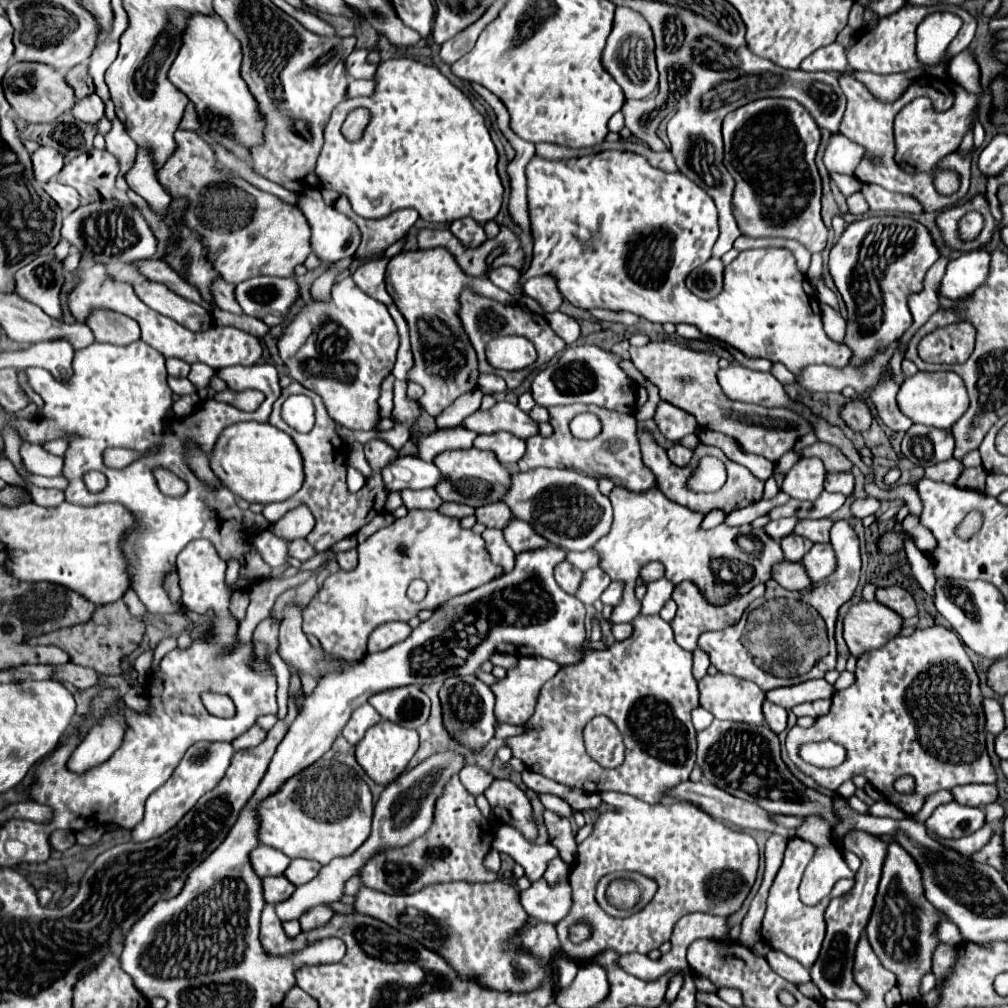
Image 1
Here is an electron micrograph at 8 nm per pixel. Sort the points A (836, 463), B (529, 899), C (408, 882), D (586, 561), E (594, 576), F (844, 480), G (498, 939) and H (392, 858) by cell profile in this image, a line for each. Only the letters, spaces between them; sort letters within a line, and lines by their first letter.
A
B
C H
D
E
F
G

